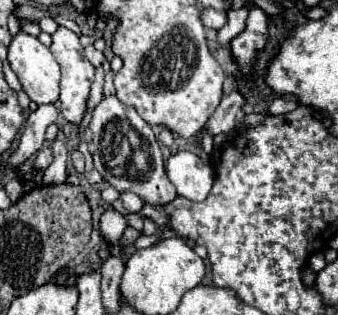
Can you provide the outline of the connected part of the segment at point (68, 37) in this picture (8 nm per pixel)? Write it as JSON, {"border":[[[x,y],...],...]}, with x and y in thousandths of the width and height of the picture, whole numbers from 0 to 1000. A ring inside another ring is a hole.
{"border":[[[175,89],[157,108],[151,165],[180,210],[180,362],[198,387],[234,394],[281,248],[281,216],[251,190],[234,114],[198,89]]]}

